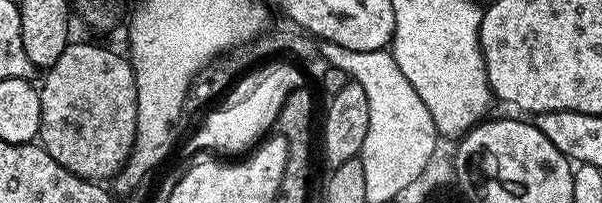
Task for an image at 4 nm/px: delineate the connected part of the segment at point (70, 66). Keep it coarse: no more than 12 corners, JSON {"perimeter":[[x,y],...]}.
{"perimeter":[[72,41],[38,87],[38,141],[88,182],[135,147],[130,61]]}

